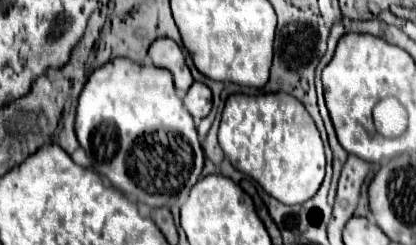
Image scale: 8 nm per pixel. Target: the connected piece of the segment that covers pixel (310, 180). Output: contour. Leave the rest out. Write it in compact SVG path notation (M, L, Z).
M288 93L230 95L226 99L218 143L234 169L250 175L284 205L312 199L324 179L324 147L320 133L304 105Z

